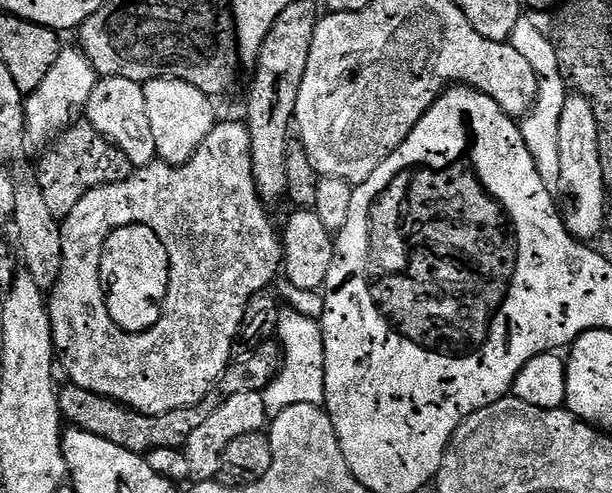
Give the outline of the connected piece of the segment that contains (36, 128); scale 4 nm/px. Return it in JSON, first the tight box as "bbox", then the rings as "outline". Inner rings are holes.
{"bbox":[24,47,97,146],"outline":[[[61,47],[58,62],[54,62],[54,66],[50,66],[50,74],[42,78],[42,86],[38,86],[38,90],[27,93],[24,102],[24,117],[29,141],[33,145],[43,144],[43,146],[54,141],[73,123],[75,112],[79,108],[81,111],[87,105],[97,79],[94,66],[85,58],[79,47]]]}

